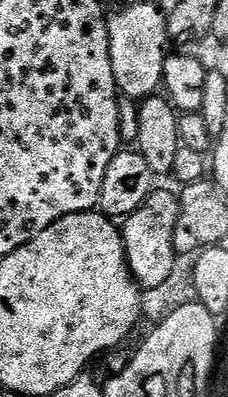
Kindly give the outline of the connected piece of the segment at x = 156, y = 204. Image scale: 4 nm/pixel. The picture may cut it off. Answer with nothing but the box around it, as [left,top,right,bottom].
[120,188,179,291]

